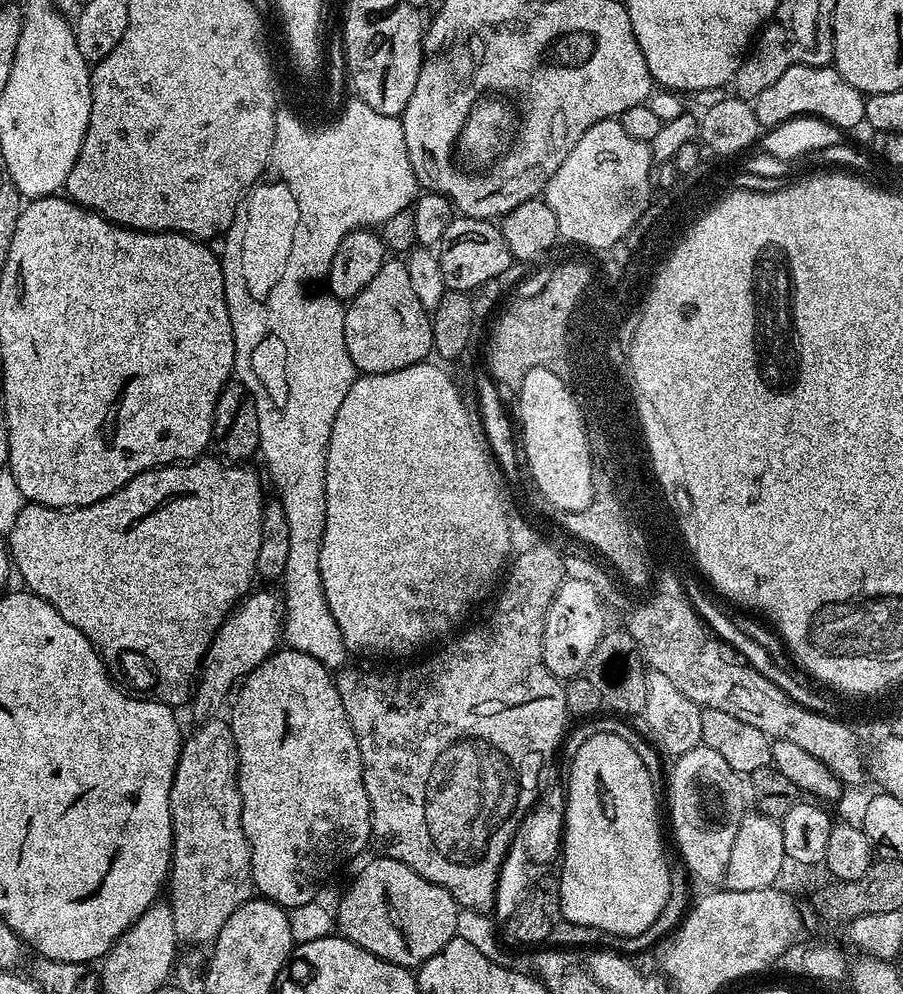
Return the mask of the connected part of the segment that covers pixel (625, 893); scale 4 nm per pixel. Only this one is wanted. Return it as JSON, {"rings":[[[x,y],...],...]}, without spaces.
{"rings":[[[593,731],[585,735],[584,741],[578,746],[576,752],[571,753],[572,769],[568,772],[568,804],[564,813],[564,831],[562,833],[562,863],[559,865],[560,874],[560,905],[564,918],[575,924],[587,928],[597,928],[602,934],[608,932],[612,936],[627,938],[642,934],[656,918],[662,913],[666,898],[670,898],[670,863],[664,857],[664,840],[660,837],[660,808],[656,805],[656,788],[650,770],[646,770],[646,762],[636,751],[613,732]]]}

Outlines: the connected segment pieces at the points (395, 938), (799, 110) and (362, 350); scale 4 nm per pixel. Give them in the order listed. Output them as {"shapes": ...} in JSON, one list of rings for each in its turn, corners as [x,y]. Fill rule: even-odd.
{"shapes":[[[[383,854],[377,856],[377,860],[370,861],[357,874],[356,881],[345,890],[340,905],[334,908],[334,924],[339,935],[362,946],[362,950],[370,950],[370,954],[391,964],[415,970],[434,958],[434,954],[438,954],[446,942],[457,939],[456,927],[461,907],[446,889],[422,878],[422,874],[414,874],[410,866]]],[[[799,64],[790,66],[790,70],[786,70],[778,82],[766,86],[766,90],[758,94],[754,107],[760,127],[764,130],[775,128],[777,124],[792,120],[795,116],[820,117],[841,130],[848,130],[864,124],[865,99],[865,93],[850,86],[850,82],[846,82],[846,78],[842,78],[835,67],[815,68]]],[[[385,259],[378,274],[374,274],[374,278],[366,282],[362,291],[352,297],[344,313],[344,329],[346,350],[350,350],[350,358],[354,366],[364,374],[386,374],[394,370],[402,370],[406,366],[414,366],[427,361],[434,348],[429,309],[424,308],[422,302],[418,302],[414,289],[410,287],[410,274],[407,263],[403,259]]]]}

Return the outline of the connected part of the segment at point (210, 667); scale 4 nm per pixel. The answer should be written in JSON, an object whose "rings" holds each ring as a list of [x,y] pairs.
{"rings":[[[256,592],[244,597],[232,613],[225,620],[224,624],[216,632],[212,644],[208,647],[208,652],[204,655],[204,663],[198,673],[198,683],[194,688],[194,704],[196,700],[196,712],[200,718],[208,718],[213,715],[212,708],[216,708],[224,699],[229,699],[230,693],[243,681],[245,676],[249,676],[260,663],[277,651],[278,643],[282,636],[282,600],[279,595],[272,592]]]}

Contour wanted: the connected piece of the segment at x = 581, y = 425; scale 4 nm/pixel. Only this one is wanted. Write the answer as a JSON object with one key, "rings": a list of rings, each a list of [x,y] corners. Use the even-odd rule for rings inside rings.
{"rings":[[[535,368],[534,370],[530,370],[530,374],[526,374],[526,378],[521,382],[518,389],[518,395],[520,395],[520,424],[518,420],[518,428],[522,433],[522,456],[526,461],[527,471],[528,468],[532,471],[531,483],[543,494],[545,499],[549,500],[554,507],[562,511],[578,512],[586,510],[591,502],[592,496],[592,454],[591,446],[588,444],[588,432],[585,428],[584,416],[571,390],[564,384],[561,378],[558,378],[558,374],[554,374],[545,368]]]}

